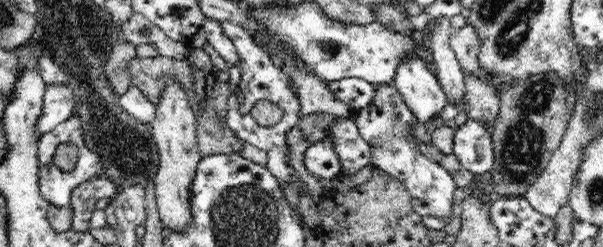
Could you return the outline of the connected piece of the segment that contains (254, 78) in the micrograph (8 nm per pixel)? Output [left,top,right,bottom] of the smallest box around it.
[221,21,304,195]

